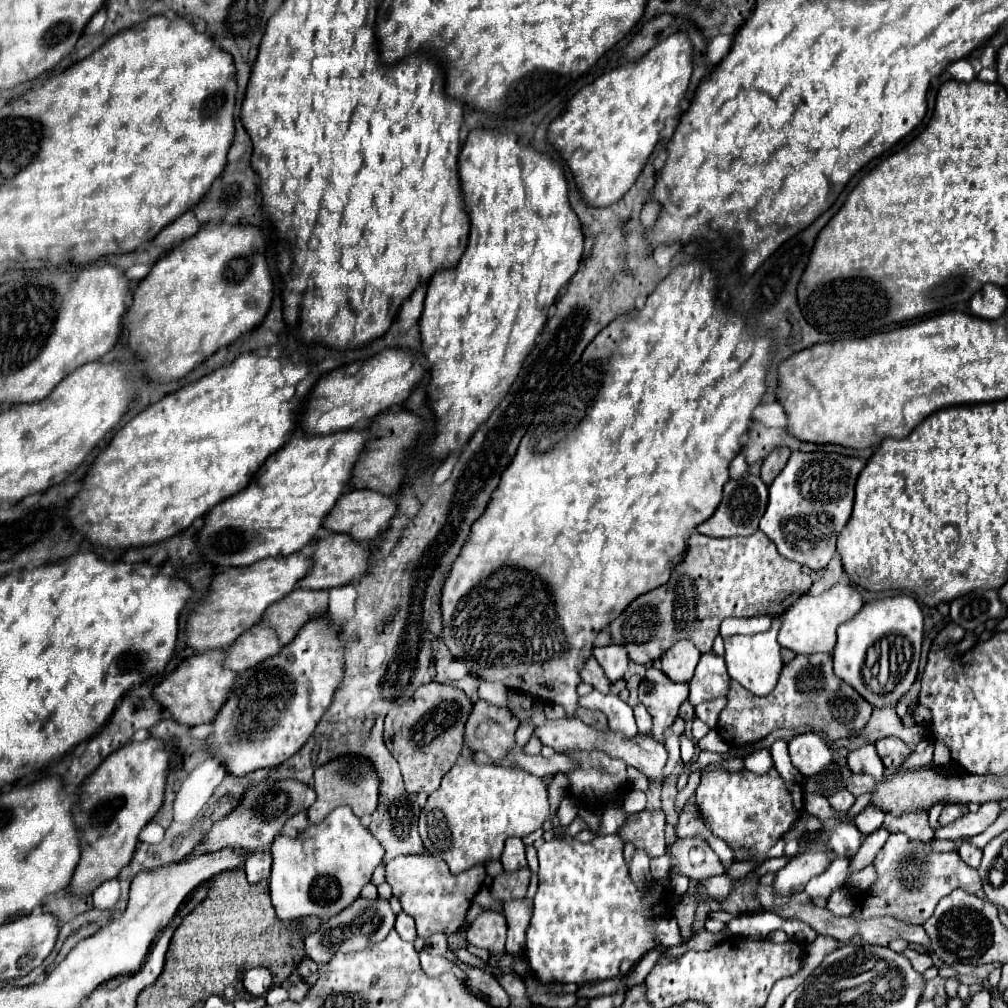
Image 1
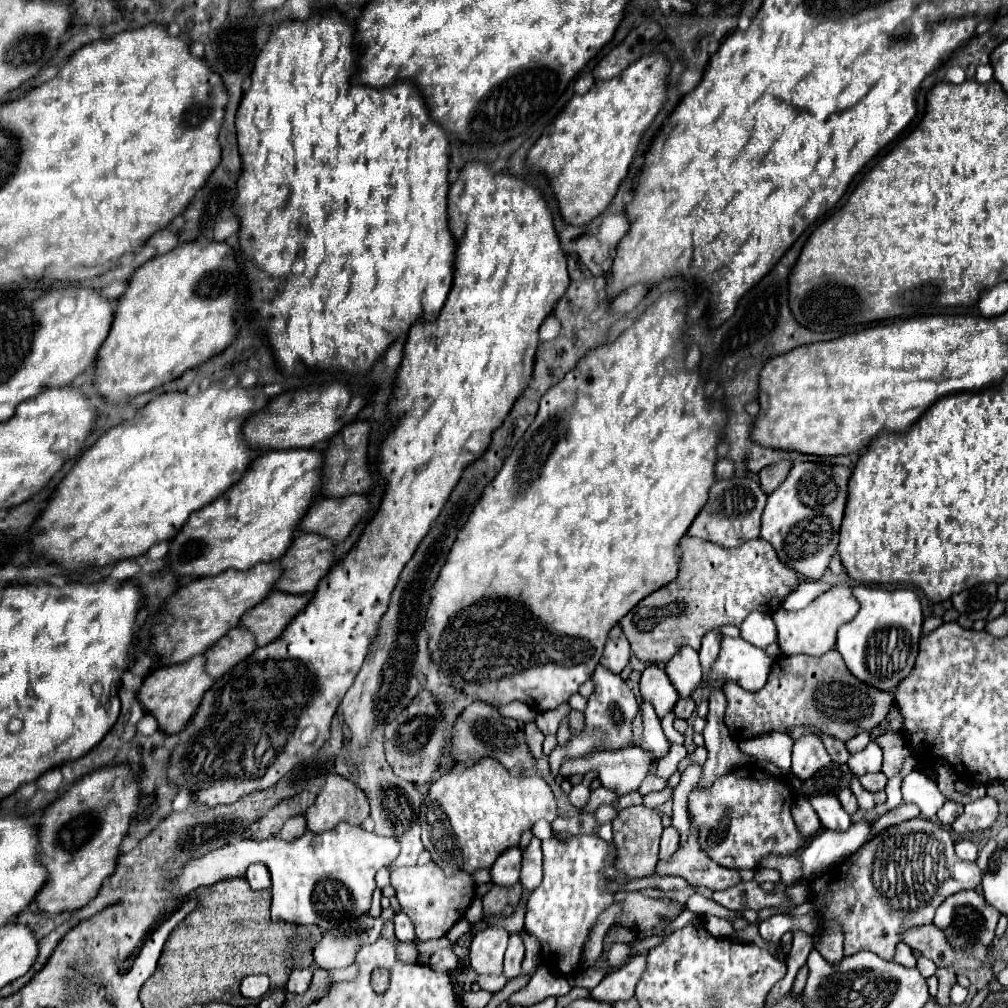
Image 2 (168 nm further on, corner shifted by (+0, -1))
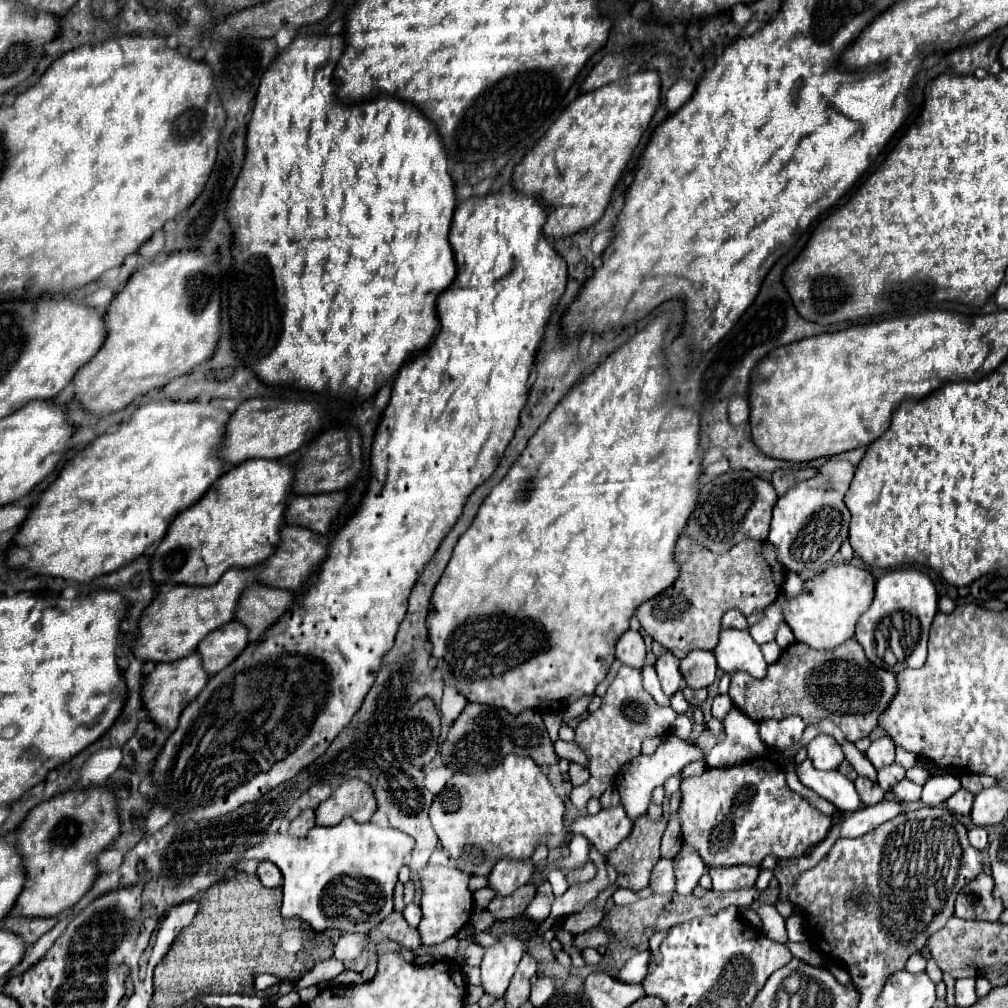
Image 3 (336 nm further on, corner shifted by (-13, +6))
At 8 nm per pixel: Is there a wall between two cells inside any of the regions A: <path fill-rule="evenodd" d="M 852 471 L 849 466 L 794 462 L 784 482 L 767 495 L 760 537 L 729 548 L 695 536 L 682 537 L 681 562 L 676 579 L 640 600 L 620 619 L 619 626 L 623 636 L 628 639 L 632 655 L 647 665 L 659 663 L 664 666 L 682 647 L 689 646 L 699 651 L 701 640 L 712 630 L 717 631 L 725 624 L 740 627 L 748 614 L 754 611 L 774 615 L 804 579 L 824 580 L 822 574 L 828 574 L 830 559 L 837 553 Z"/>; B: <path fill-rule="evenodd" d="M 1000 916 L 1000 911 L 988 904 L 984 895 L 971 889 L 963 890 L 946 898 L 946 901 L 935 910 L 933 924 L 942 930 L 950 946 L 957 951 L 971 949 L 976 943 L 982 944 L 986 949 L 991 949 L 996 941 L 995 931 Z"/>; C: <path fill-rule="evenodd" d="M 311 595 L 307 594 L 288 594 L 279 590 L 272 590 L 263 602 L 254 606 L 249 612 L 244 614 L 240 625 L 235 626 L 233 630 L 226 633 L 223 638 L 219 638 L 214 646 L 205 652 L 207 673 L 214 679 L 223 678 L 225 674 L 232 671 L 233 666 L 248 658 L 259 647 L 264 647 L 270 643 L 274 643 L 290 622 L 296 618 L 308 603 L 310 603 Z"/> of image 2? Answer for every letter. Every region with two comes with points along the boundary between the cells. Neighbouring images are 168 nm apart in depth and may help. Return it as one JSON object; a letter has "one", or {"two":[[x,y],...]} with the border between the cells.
{"A":{"two":[[760,537],[763,537],[769,543],[776,555],[786,565],[804,578]]},"B":"one","C":{"two":[[240,625],[246,627],[253,634],[259,646]]}}

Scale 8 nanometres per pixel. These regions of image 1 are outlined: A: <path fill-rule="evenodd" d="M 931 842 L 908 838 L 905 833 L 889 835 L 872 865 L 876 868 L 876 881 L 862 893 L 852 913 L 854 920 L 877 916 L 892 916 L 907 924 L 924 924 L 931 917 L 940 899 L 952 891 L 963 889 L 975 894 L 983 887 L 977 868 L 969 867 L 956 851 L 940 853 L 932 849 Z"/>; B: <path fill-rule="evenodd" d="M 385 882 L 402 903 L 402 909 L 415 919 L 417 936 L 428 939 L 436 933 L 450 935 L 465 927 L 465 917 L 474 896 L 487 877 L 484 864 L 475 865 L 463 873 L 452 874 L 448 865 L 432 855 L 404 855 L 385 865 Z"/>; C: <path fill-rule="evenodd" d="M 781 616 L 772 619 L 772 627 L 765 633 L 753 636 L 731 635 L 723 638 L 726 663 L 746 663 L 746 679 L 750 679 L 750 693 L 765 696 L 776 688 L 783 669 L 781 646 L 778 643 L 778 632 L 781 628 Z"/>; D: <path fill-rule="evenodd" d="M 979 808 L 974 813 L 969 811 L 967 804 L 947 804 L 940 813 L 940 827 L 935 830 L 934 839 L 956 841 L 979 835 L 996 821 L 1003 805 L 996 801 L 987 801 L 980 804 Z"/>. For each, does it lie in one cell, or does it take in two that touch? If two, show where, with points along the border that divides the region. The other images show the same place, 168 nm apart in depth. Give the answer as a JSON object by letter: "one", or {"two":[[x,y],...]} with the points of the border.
{"A":"one","B":"one","C":"one","D":{"two":[[968,811],[956,820],[940,826]]}}

